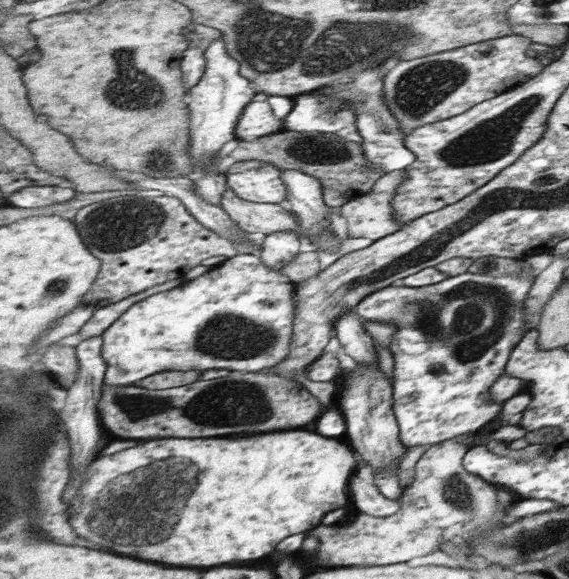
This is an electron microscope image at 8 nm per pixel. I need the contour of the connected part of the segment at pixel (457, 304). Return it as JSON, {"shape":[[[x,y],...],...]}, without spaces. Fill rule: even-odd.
{"shape":[[[531,266],[520,275],[499,277],[466,272],[420,288],[415,284],[384,287],[353,307],[360,320],[390,323],[398,330],[389,350],[394,356],[394,411],[406,454],[416,445],[427,447],[458,435],[482,433],[478,429],[502,413],[502,405],[493,398],[491,389],[506,373],[516,343],[525,334],[525,303],[536,281]]]}

